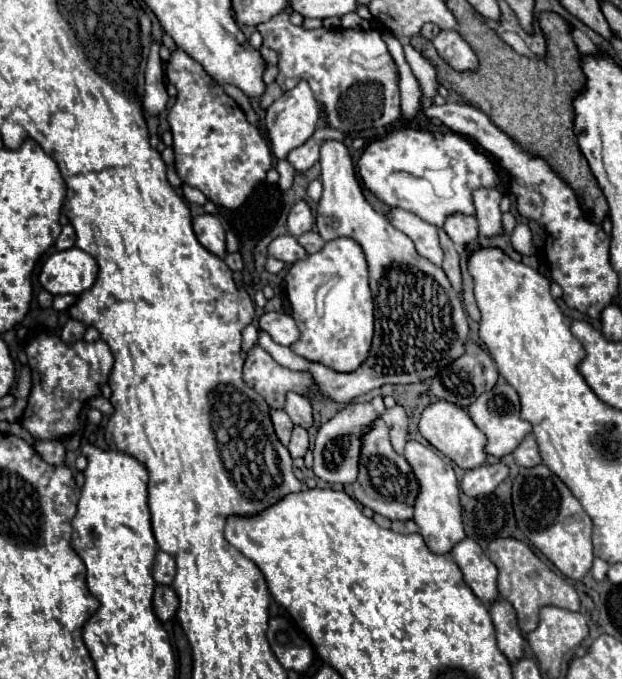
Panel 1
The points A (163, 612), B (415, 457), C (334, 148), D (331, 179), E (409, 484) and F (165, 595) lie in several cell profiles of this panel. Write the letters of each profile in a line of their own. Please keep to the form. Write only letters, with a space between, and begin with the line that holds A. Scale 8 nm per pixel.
A F
B
C D
E

